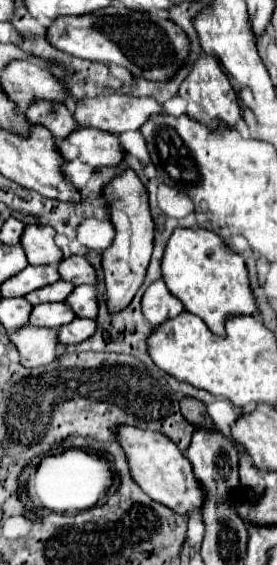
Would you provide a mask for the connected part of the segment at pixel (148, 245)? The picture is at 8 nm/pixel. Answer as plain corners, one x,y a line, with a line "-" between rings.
126,170
124,174
116,176
104,190
108,202
110,202
110,218
116,226
116,238
112,246
102,254
102,268
106,278
106,294
108,294
108,308
112,312
120,312
126,308
138,288
144,282
146,268
152,256
152,240
154,240
154,222
148,208
148,192
142,186
140,178

